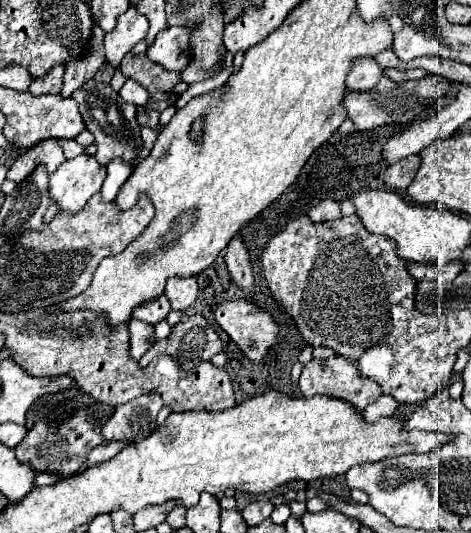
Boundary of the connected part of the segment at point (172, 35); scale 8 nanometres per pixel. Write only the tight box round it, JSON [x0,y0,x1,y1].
[147,28,191,72]

